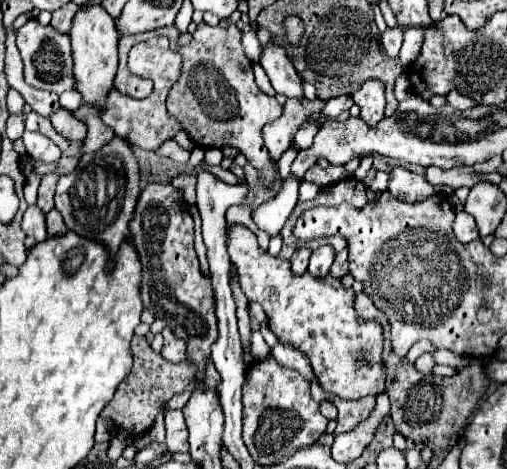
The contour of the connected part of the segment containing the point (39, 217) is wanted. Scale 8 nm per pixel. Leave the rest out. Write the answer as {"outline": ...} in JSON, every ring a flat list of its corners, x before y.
{"outline":[[29,206,23,214,23,220,21,220,21,228,27,236,35,238,37,242,45,240,47,238,47,230,45,230,45,214,39,212,37,206]]}

